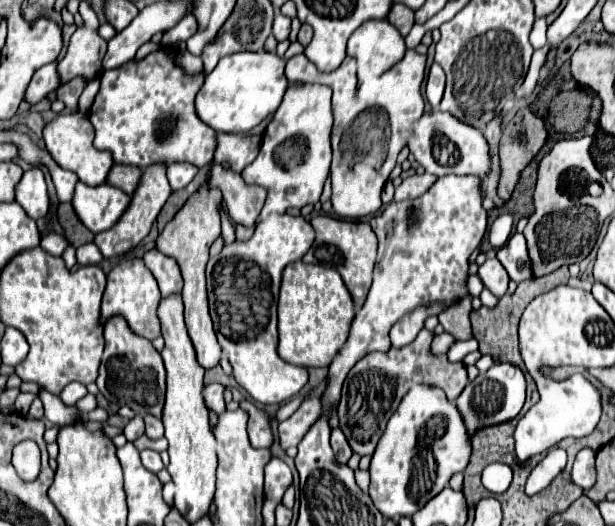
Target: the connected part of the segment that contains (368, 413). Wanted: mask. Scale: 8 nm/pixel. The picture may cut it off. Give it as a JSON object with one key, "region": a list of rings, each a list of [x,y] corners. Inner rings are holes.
{"region":[[[422,329],[412,343],[400,349],[390,347],[388,351],[368,353],[350,369],[342,387],[338,415],[340,415],[340,429],[344,431],[354,453],[360,453],[360,455],[374,453],[376,443],[382,437],[388,419],[394,415],[402,397],[410,391],[412,385],[418,385],[418,383],[436,385],[446,391],[450,401],[456,401],[456,397],[462,393],[462,389],[468,383],[466,367],[450,363],[448,359],[434,359],[434,355],[430,355],[432,339],[434,339],[434,333],[428,329]]]}

